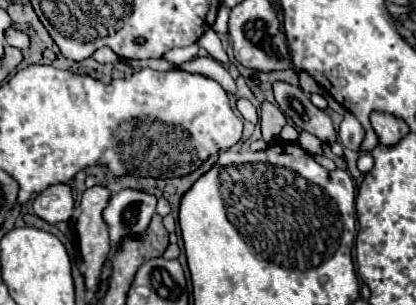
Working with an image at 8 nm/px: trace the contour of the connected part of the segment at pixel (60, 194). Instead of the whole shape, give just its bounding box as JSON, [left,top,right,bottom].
[33,185,73,225]

